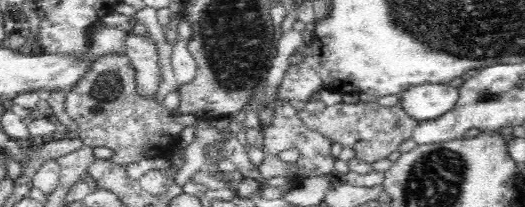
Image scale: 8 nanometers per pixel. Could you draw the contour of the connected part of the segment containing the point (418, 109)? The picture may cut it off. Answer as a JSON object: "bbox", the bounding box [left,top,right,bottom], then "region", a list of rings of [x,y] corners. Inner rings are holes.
{"bbox":[399,83,459,122],"region":[[[426,83],[408,89],[400,95],[399,103],[418,122],[432,121],[454,109],[459,98],[457,83]]]}

